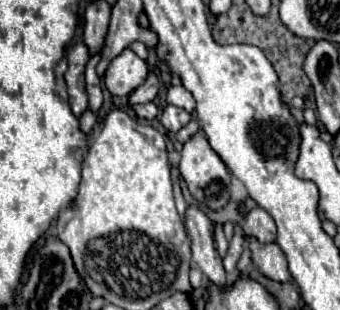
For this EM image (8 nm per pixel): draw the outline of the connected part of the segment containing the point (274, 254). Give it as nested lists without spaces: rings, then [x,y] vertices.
[[[245,235],[245,241],[249,245],[251,251],[251,259],[255,263],[255,267],[269,279],[277,281],[277,283],[291,283],[291,275],[285,263],[285,253],[281,251],[281,247],[277,247],[277,243],[265,245],[259,243],[253,237]]]

